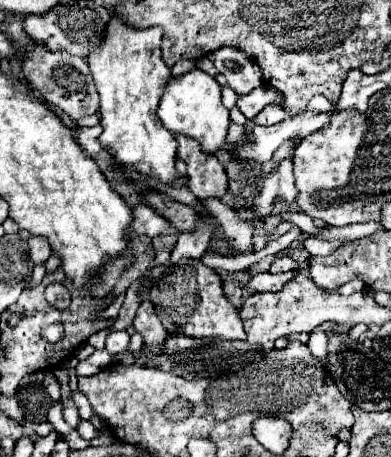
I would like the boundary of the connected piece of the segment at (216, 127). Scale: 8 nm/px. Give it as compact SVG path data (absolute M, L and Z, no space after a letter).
M193 68L191 72L181 76L171 76L167 80L157 114L169 132L179 132L195 138L209 154L223 150L223 146L227 144L225 136L231 120L229 110L221 104L221 86L213 76L199 68Z

